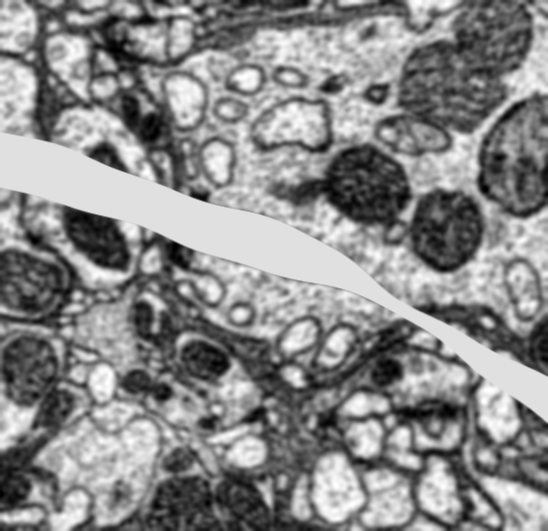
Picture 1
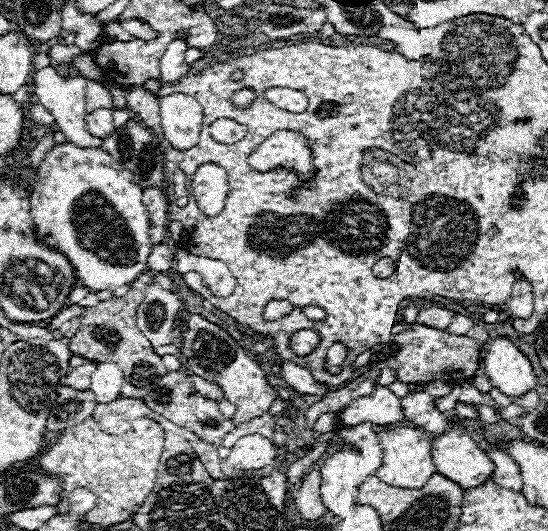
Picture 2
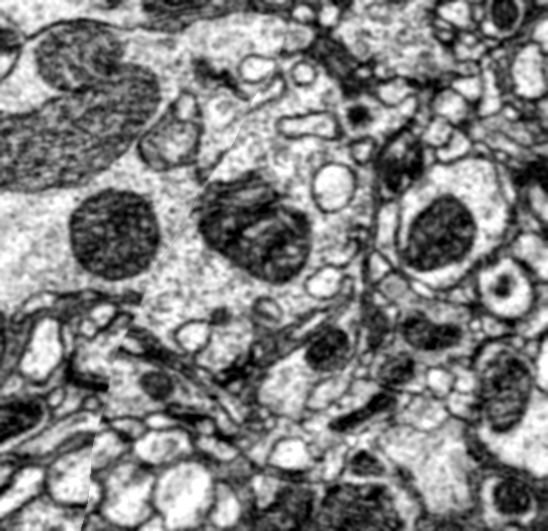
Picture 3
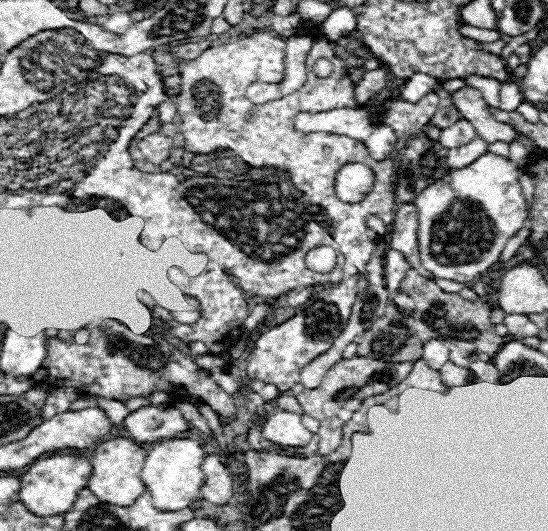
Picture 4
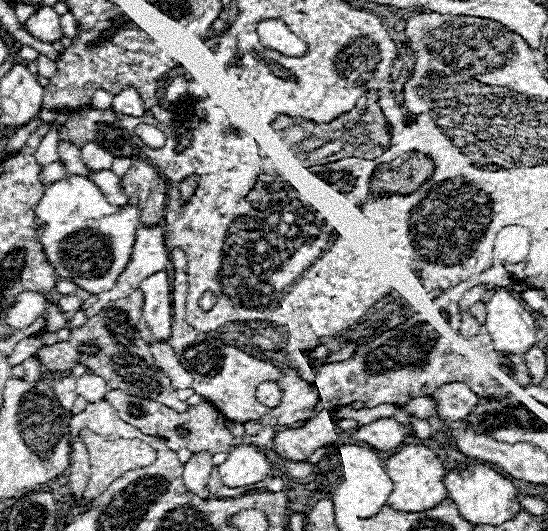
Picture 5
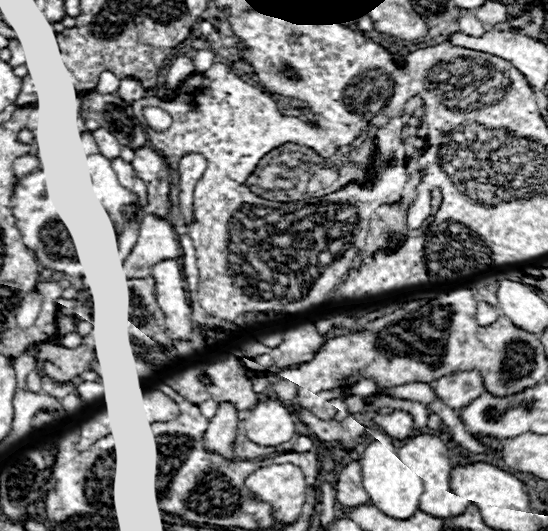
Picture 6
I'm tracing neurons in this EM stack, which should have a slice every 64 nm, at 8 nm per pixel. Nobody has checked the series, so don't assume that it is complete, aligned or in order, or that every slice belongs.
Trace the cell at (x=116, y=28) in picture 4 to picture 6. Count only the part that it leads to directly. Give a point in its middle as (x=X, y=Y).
(x=470, y=24)

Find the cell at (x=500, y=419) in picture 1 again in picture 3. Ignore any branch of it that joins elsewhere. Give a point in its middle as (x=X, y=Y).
(x=43, y=351)

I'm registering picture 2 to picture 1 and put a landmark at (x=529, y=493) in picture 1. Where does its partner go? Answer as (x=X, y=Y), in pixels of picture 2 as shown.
(x=543, y=449)

